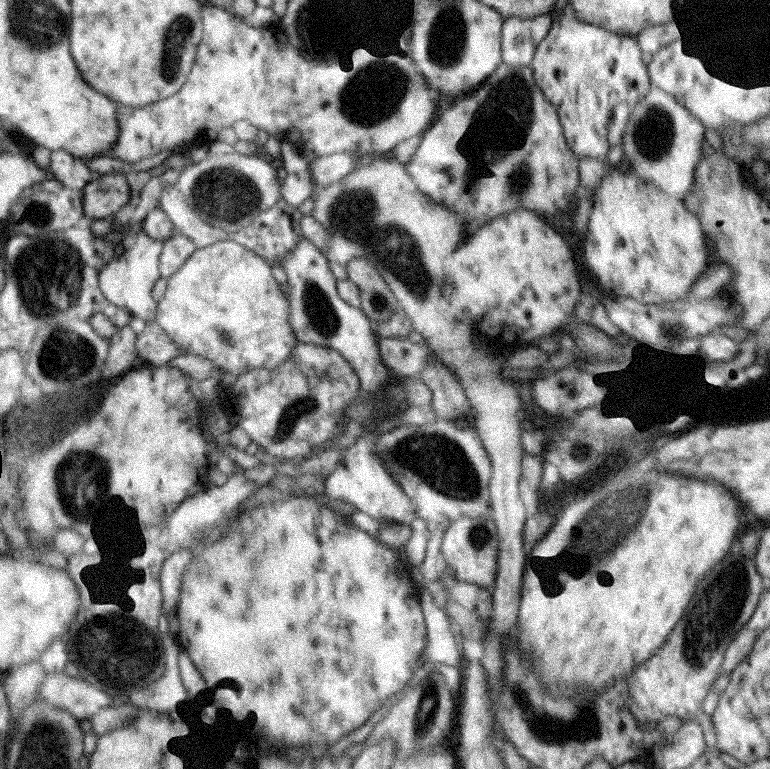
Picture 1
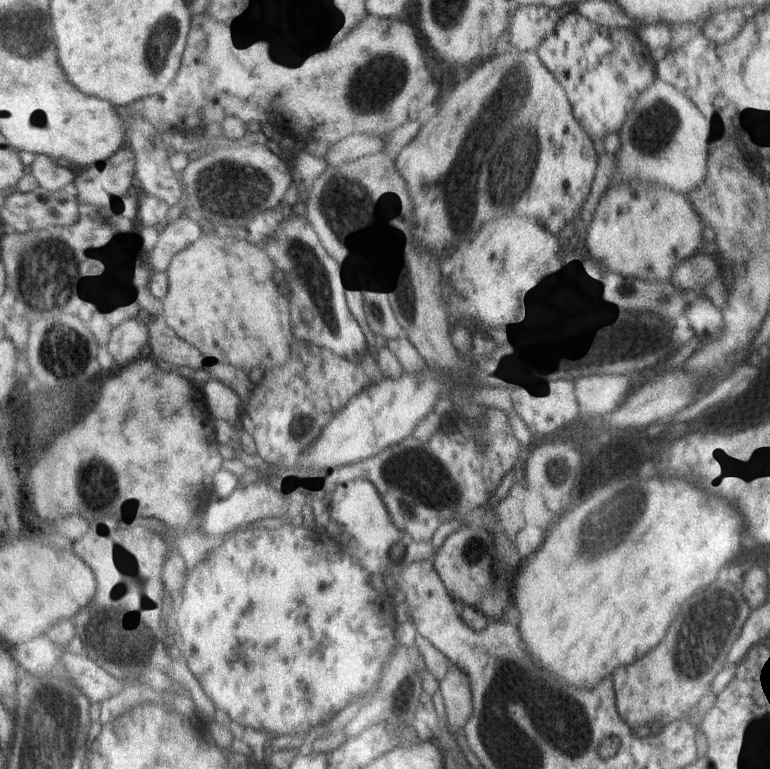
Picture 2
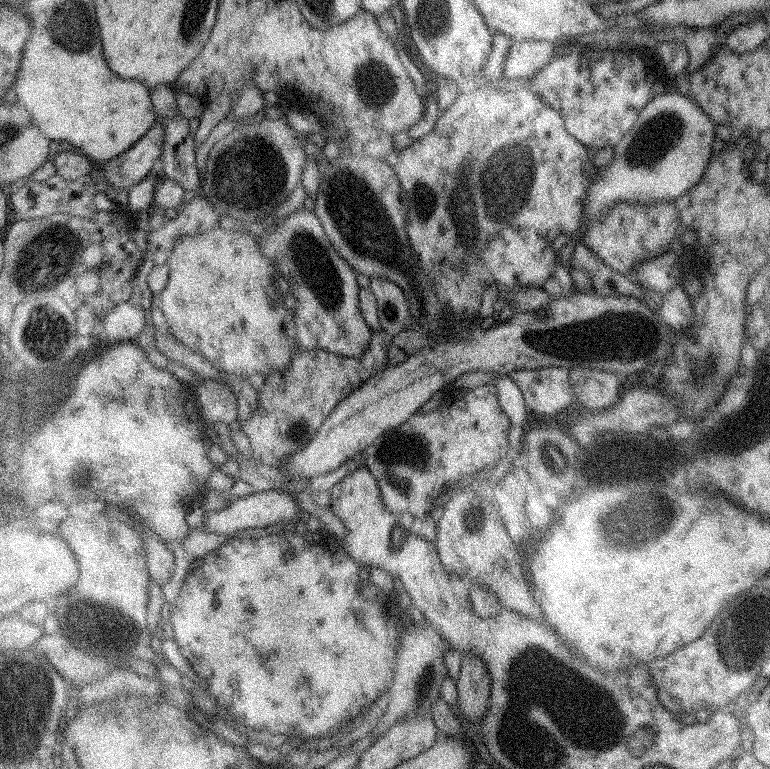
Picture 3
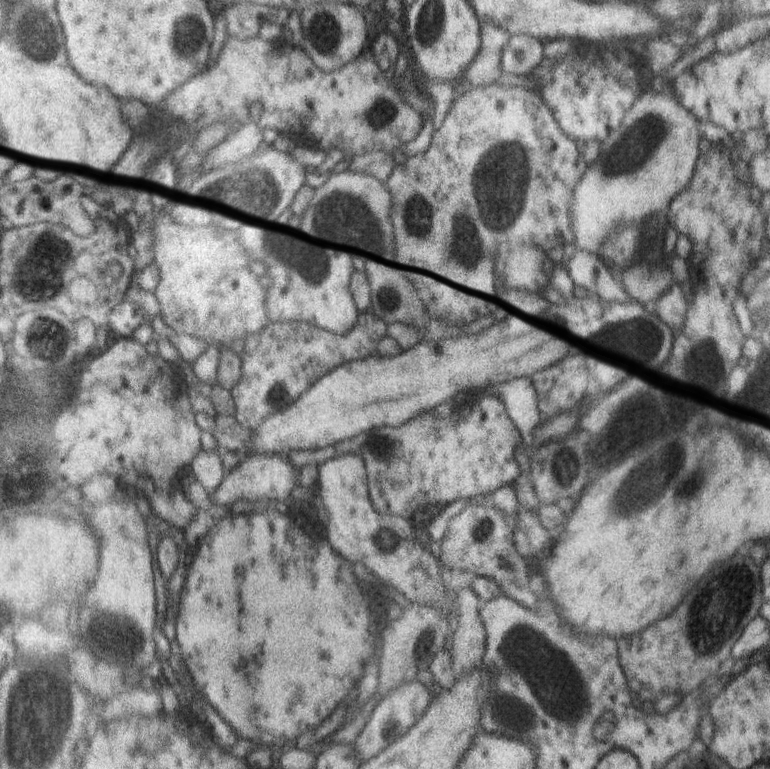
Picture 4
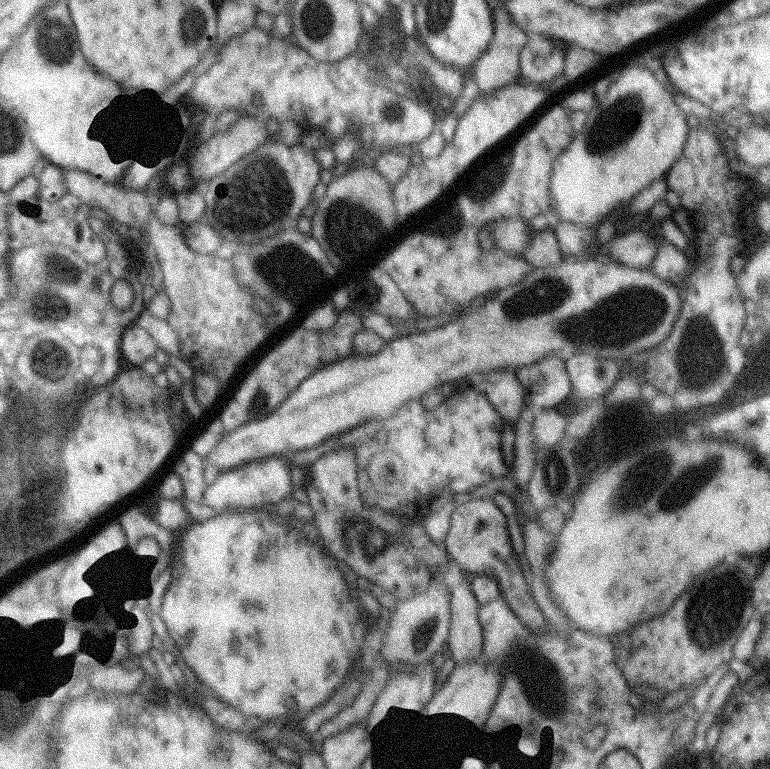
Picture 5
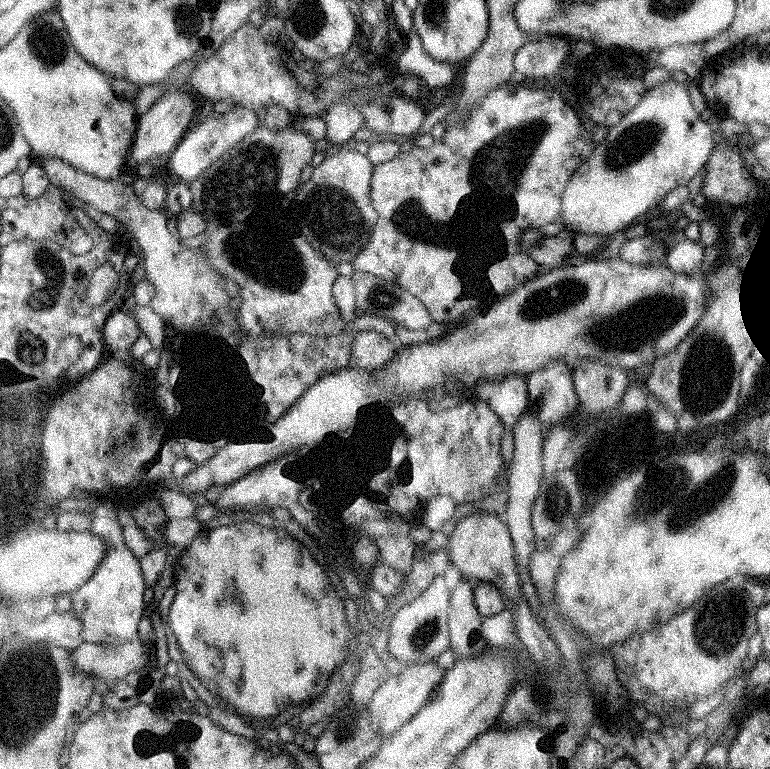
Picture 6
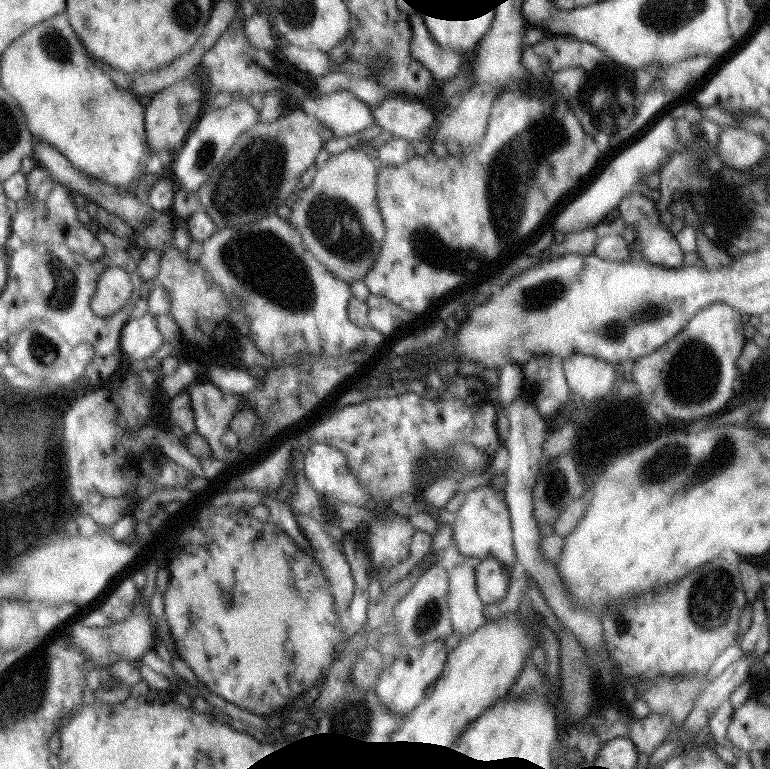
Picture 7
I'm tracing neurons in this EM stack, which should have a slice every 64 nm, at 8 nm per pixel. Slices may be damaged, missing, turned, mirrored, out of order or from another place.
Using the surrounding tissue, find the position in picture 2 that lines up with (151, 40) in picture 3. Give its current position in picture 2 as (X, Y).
(115, 57)

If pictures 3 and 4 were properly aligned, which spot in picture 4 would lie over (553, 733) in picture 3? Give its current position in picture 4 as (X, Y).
(537, 704)

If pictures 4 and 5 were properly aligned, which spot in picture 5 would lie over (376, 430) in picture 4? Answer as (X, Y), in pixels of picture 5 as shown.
(366, 431)

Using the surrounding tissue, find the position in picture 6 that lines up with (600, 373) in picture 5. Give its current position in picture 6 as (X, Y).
(609, 384)

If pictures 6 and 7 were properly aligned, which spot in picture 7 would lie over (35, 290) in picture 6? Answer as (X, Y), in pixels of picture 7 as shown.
(48, 296)

